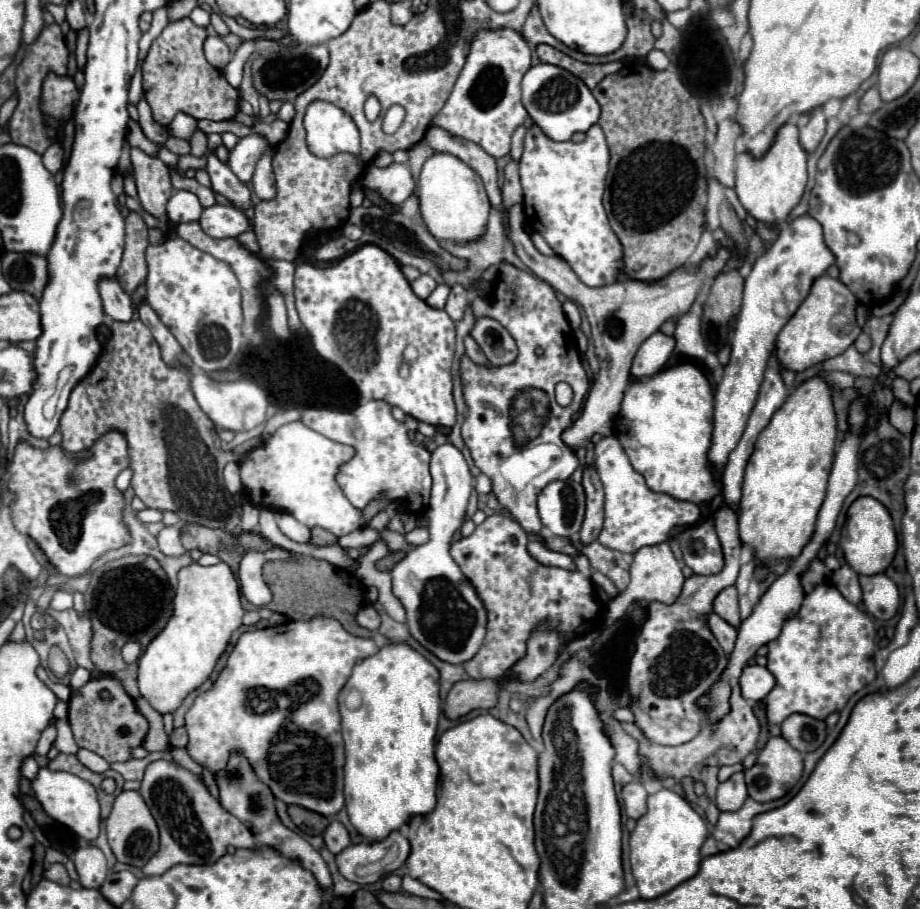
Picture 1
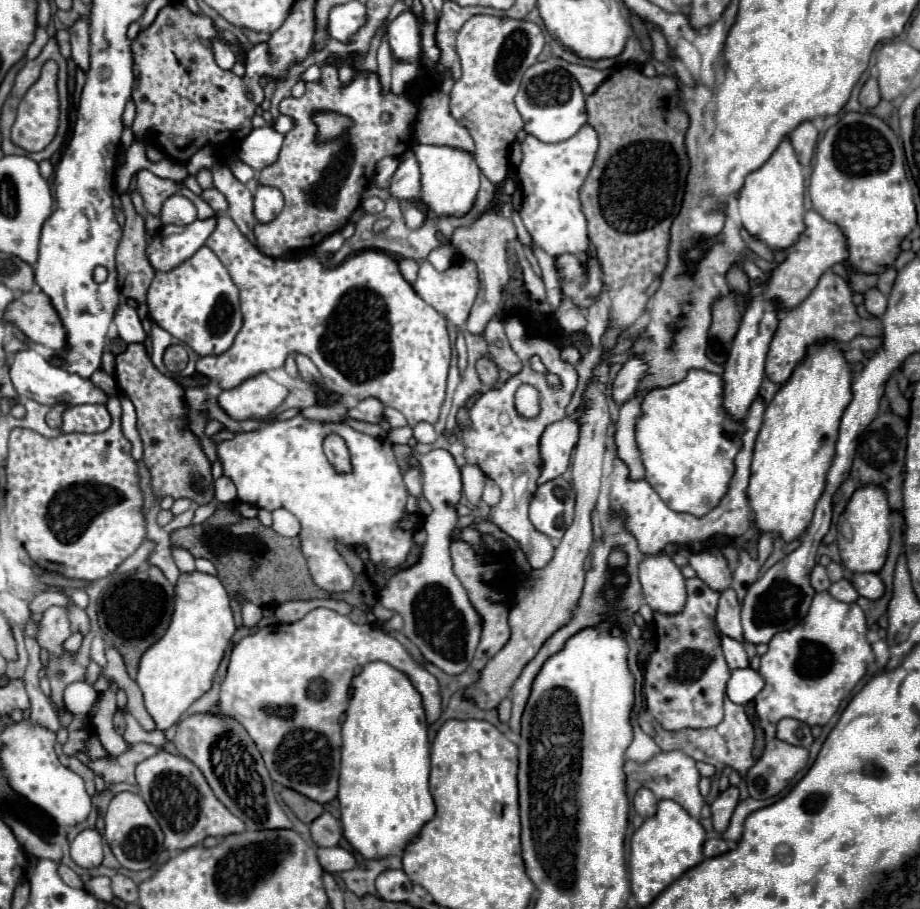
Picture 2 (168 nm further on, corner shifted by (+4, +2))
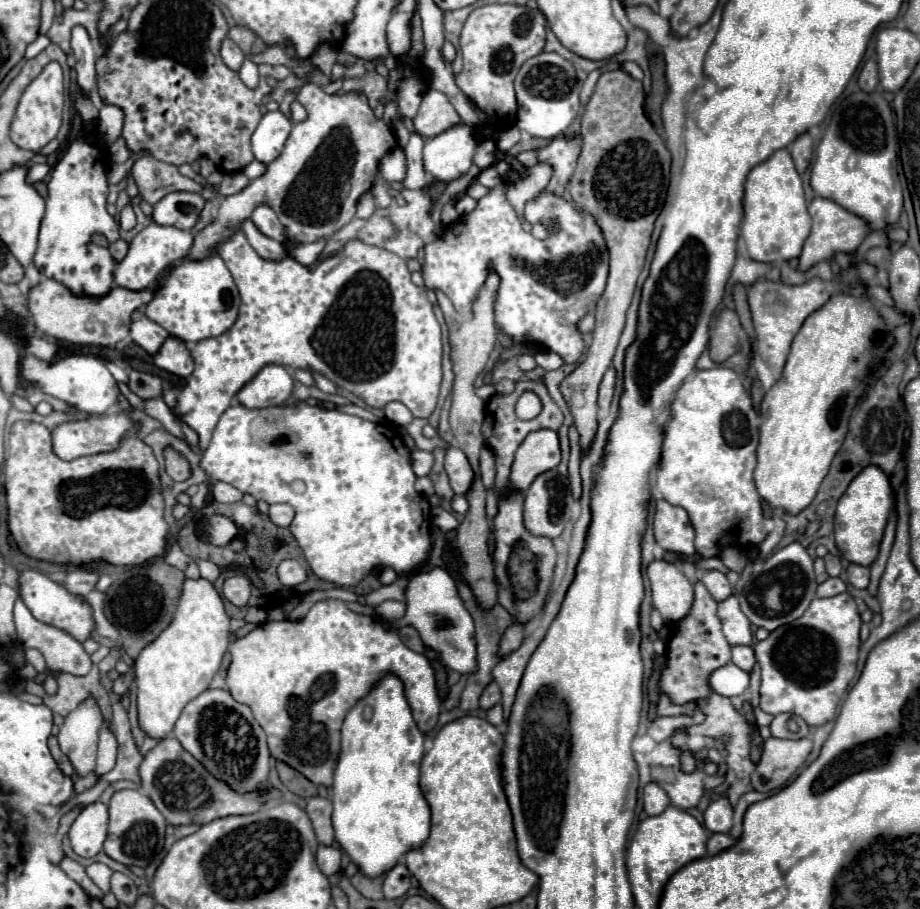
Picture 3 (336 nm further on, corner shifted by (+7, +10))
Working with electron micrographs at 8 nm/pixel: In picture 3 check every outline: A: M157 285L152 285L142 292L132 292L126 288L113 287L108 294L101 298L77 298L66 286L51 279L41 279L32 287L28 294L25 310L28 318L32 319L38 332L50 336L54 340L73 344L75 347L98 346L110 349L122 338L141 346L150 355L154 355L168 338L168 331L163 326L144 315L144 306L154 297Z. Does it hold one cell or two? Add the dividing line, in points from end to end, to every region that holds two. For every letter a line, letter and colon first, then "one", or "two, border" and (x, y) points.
A: two, border (143, 308), (137, 308), (130, 315), (128, 339)

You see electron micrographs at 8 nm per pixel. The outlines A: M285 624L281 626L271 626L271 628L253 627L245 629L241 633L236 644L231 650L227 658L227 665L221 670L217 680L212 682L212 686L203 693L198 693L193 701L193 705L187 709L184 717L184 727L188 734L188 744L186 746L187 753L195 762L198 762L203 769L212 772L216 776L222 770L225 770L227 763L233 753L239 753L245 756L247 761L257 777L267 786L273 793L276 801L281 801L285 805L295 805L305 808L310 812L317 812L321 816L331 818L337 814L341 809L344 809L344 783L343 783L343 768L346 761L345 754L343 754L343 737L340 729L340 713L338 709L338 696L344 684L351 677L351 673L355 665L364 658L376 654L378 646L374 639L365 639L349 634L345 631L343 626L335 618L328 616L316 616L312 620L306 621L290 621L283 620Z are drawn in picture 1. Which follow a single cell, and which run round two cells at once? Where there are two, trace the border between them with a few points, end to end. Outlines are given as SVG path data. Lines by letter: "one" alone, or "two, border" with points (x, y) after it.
A: one

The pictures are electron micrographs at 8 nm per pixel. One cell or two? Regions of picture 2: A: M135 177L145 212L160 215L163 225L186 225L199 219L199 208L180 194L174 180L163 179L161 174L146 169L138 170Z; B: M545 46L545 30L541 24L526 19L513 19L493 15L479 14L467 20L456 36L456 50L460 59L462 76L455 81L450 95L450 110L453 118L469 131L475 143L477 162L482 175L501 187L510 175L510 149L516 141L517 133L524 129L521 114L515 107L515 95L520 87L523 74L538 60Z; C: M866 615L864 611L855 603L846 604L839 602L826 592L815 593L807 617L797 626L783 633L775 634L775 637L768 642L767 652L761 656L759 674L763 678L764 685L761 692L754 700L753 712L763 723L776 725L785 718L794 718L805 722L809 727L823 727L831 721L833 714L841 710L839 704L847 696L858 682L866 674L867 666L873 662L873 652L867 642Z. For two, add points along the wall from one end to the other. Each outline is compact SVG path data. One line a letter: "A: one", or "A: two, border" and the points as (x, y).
A: two, border (178, 193), (171, 195), (162, 204), (159, 211), (160, 214)
B: one
C: one

